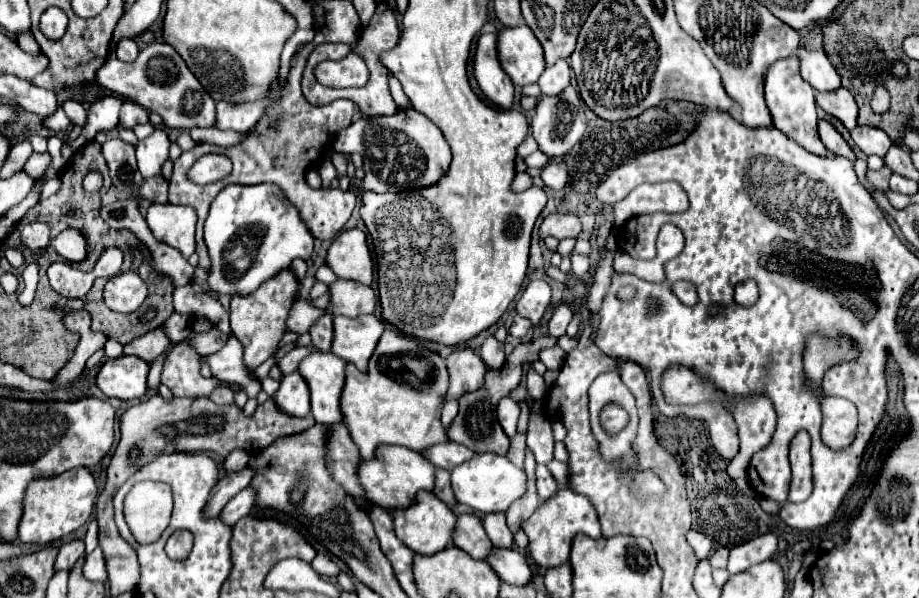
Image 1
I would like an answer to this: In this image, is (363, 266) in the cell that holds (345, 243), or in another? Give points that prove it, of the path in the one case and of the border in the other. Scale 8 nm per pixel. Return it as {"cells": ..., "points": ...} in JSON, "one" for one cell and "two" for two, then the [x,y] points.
{"cells":"one","points":[[357,249]]}

